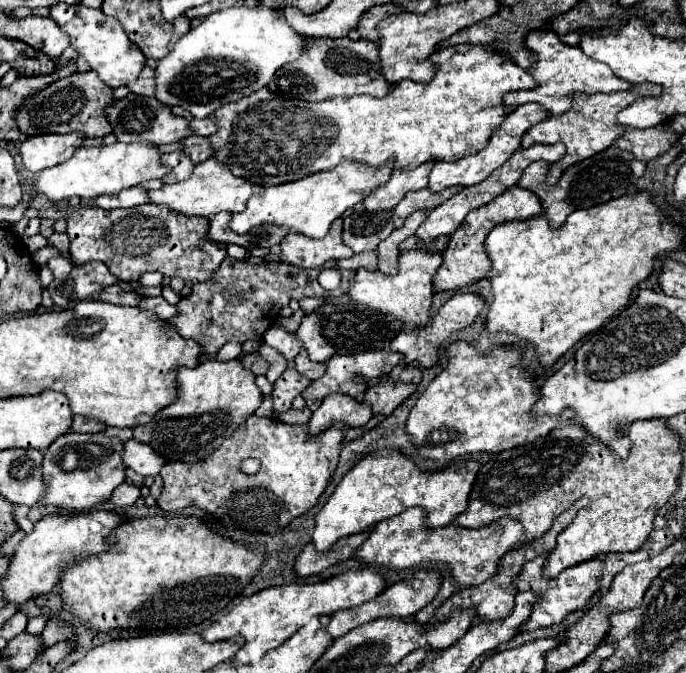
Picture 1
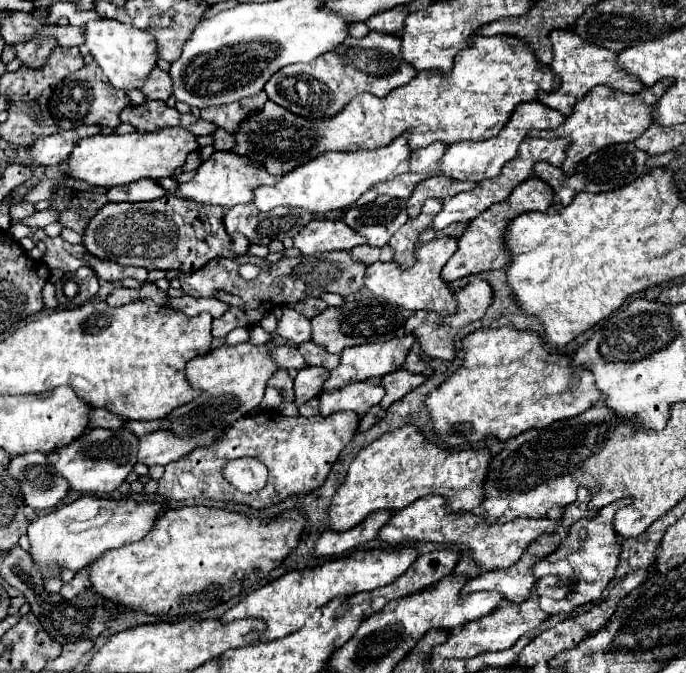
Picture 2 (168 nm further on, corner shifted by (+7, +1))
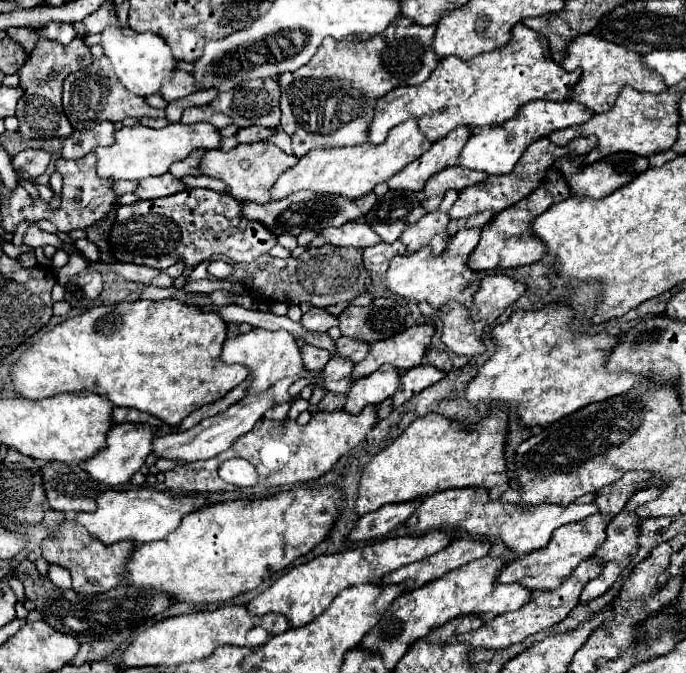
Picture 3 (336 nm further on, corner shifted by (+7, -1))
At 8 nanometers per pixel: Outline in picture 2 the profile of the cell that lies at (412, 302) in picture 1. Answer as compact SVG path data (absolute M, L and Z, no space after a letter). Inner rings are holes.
M444 237L444 239L434 239L426 245L416 247L416 261L408 269L400 269L394 261L380 263L376 261L374 265L366 267L364 275L364 287L374 293L376 297L384 297L390 303L396 303L408 311L434 311L440 317L448 317L456 309L456 301L448 289L448 285L440 279L440 271L446 265L446 261L452 257L456 251L456 239Z

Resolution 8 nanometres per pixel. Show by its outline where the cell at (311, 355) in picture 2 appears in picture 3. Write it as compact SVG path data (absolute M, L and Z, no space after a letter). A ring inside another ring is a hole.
M340 337L336 341L336 347L338 347L336 355L344 355L344 357L352 359L354 363L360 363L370 351L370 343L360 341L360 339L352 339L352 337Z

